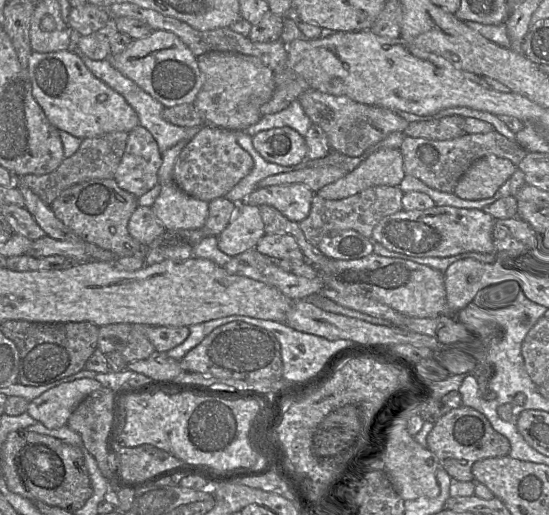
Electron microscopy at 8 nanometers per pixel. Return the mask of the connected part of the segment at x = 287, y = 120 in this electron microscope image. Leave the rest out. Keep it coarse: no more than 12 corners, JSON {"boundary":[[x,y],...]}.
{"boundary":[[295,100],[280,112],[262,116],[246,132],[291,127],[305,137],[313,124]]}

